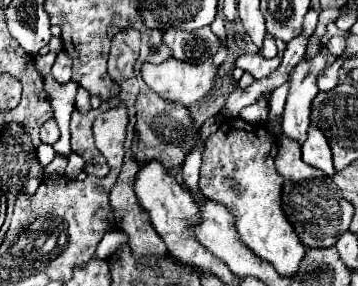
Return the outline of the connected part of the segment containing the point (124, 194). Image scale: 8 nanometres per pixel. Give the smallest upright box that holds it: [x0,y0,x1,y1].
[110,109,168,259]

